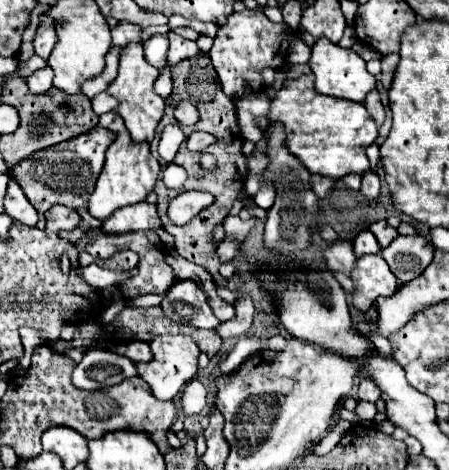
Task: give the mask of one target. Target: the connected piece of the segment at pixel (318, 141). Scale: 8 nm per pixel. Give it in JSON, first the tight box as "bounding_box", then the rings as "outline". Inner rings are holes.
{"bounding_box":[269,74,379,180],"outline":[[[313,74],[295,80],[285,80],[283,88],[277,92],[277,96],[271,102],[269,118],[285,126],[289,150],[313,174],[317,172],[339,180],[345,174],[351,172],[365,174],[365,170],[371,168],[365,148],[373,144],[375,138],[379,136],[377,124],[373,124],[373,118],[369,116],[363,104],[319,94],[315,90]]]}

